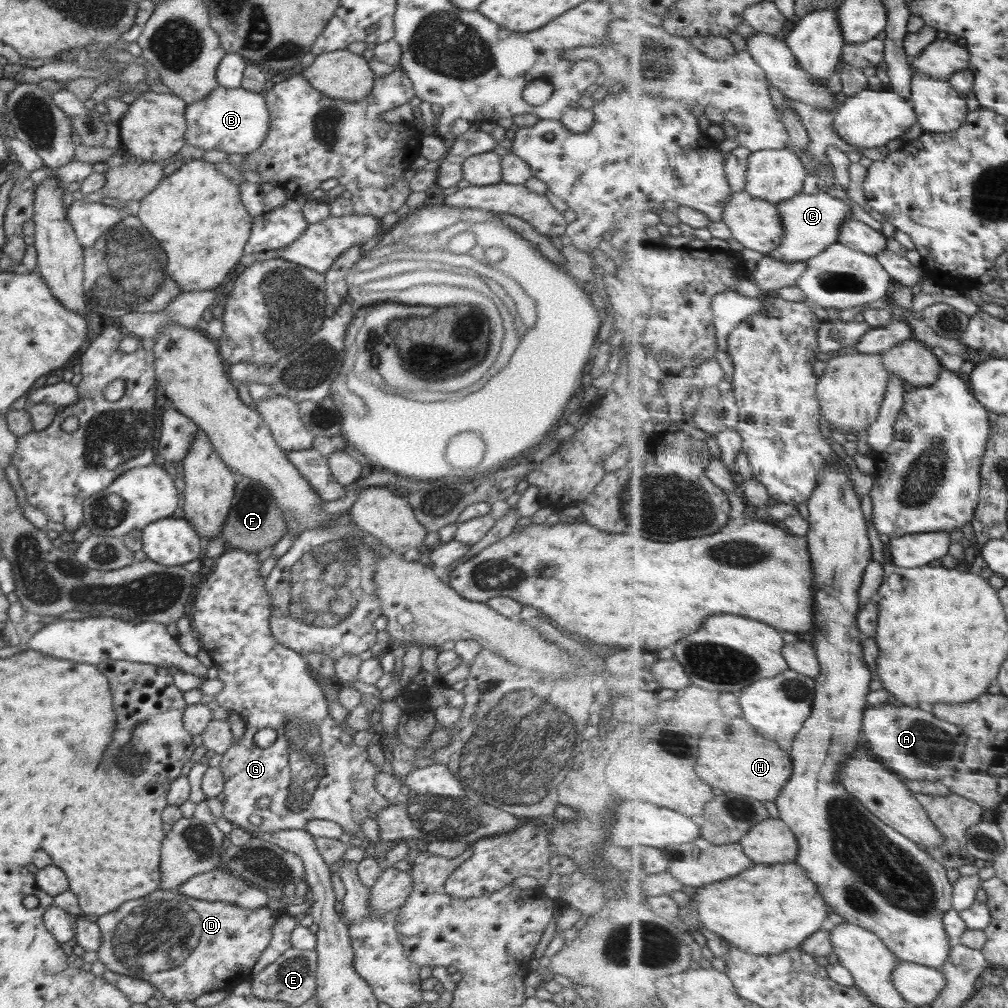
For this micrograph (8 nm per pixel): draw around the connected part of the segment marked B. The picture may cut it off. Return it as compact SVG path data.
M218 87L202 100L192 101L185 107L188 130L184 140L202 150L221 150L229 154L255 151L269 131L270 115L263 94L244 88Z

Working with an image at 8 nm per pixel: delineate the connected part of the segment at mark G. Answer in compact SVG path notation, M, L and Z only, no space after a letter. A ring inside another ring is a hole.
M227 548L224 553L218 556L216 560L216 570L208 576L207 581L204 583L205 587L198 590L196 599L194 600L194 612L192 612L191 626L196 631L197 639L201 643L202 649L208 652L208 656L212 658L213 666L216 666L218 670L218 680L224 682L224 688L220 693L216 695L216 699L220 707L229 709L230 711L238 712L242 720L246 723L246 730L239 741L232 743L230 748L226 750L219 763L219 769L221 770L224 779L224 800L222 804L224 809L222 810L222 816L234 824L234 826L241 827L244 831L250 832L252 829L258 831L273 833L283 830L302 830L305 828L305 824L312 819L320 819L327 821L337 822L344 830L344 832L353 836L357 830L361 829L361 822L364 818L373 818L375 820L377 812L390 805L390 802L386 797L383 797L376 791L374 787L374 776L382 769L378 771L377 767L374 767L368 760L367 747L359 747L354 743L354 737L348 735L346 731L342 729L342 724L337 723L332 717L330 717L330 704L324 695L324 691L318 681L316 681L316 674L309 668L309 664L306 662L305 656L282 646L273 636L269 627L269 618L273 609L271 603L271 596L266 590L265 578L260 576L260 568L262 562L256 558L258 553L256 552L244 552L239 548ZM262 796L268 796L271 802L268 808L259 808L257 800ZM256 814L256 816L262 817L262 824L254 826L250 823L250 816Z

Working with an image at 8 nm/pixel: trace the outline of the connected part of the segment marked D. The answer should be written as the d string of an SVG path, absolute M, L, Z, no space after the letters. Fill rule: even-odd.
M156 889L142 898L127 900L118 909L97 918L101 931L98 961L107 970L141 979L177 1003L194 1002L200 995L233 990L240 982L252 979L252 970L261 953L268 948L274 926L282 916L268 906L254 910L231 903L208 902L180 894L177 890Z

